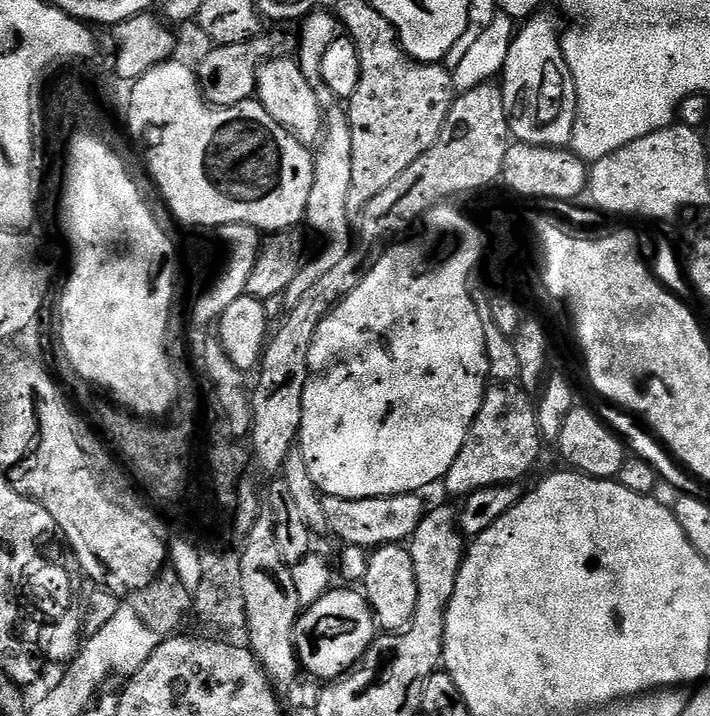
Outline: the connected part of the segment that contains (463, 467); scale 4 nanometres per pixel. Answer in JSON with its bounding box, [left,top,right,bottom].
[442,382,542,498]

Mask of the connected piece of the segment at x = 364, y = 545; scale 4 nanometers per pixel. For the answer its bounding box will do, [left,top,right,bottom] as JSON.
[322,492,426,550]

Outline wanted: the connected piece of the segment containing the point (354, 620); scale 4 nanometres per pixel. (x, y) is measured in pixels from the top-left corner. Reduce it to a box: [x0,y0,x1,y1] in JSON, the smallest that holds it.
[295,587,378,682]

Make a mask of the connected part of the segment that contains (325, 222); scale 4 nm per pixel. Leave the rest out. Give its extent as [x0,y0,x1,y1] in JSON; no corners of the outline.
[284,107,354,305]

